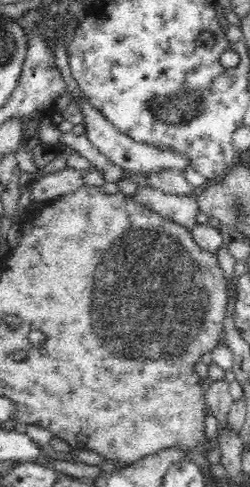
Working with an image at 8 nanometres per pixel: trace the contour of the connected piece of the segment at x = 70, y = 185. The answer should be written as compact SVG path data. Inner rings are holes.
M66 167L64 170L52 172L46 176L37 176L35 182L30 186L30 200L49 201L66 193L75 191L84 185L86 171L74 170Z

